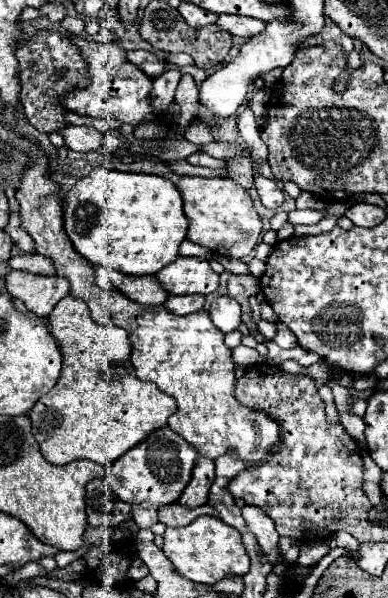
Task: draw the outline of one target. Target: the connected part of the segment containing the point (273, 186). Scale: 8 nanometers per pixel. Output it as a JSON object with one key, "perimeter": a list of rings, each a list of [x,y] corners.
{"perimeter":[[[256,174],[256,190],[258,190],[260,200],[266,208],[280,208],[282,200],[284,200],[284,192],[278,182]]]}

